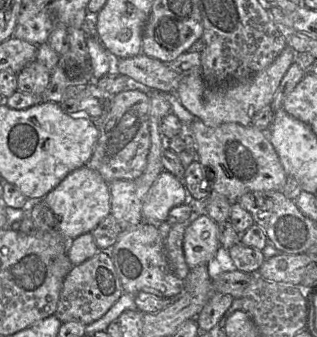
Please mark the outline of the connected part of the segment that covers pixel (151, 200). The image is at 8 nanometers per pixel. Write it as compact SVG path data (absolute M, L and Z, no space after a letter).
M163 170L150 187L142 205L144 222L161 224L169 211L184 204L186 187L182 179Z

